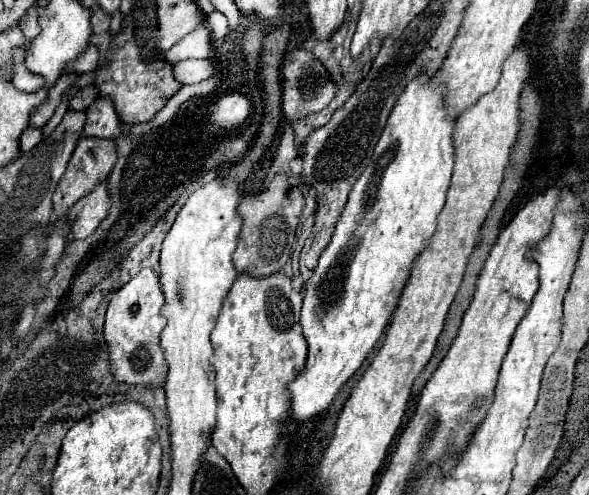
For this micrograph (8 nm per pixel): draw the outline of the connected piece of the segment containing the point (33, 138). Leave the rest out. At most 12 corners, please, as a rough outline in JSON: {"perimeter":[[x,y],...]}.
{"perimeter":[[28,128],[20,136],[25,153],[43,139],[43,128]]}

